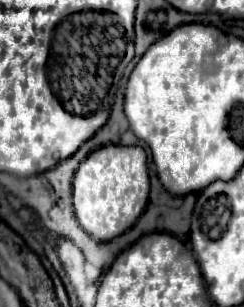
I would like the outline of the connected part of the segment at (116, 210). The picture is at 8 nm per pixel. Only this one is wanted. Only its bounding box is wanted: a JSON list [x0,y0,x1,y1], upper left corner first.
[73,145,149,241]

